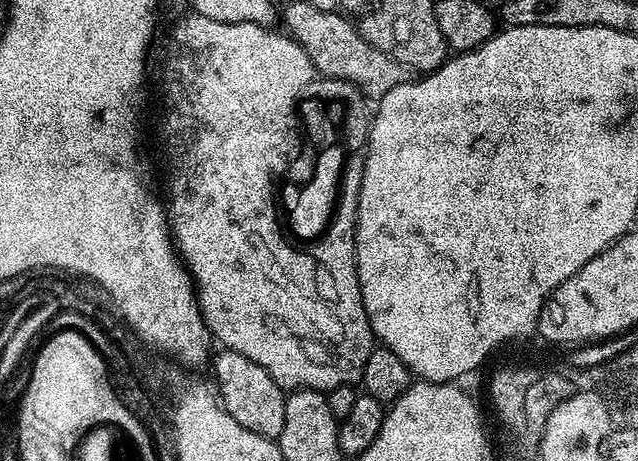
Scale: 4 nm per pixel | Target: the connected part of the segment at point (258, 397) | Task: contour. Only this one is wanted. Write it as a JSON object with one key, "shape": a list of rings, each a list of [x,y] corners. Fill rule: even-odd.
{"shape":[[[221,349],[212,358],[213,377],[217,380],[215,393],[221,408],[239,423],[239,427],[247,427],[247,431],[255,431],[255,435],[263,435],[270,439],[280,438],[283,431],[283,415],[285,414],[286,390],[259,367],[259,363],[251,363],[247,355],[239,355],[230,349]]]}

